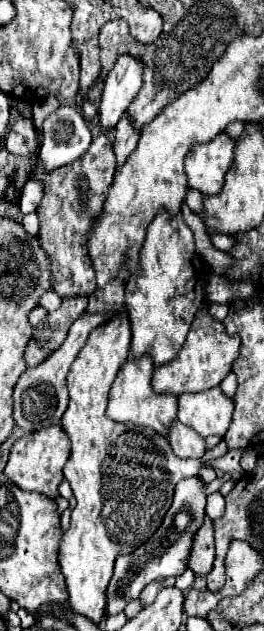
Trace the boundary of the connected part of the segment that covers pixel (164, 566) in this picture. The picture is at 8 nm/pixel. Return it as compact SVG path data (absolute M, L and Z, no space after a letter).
M195 476L183 478L175 486L173 504L171 504L167 516L163 518L163 524L159 526L159 530L151 536L151 540L147 540L147 544L137 548L133 554L117 556L115 574L107 588L107 614L123 612L123 608L131 600L139 598L141 590L149 582L153 582L157 578L167 578L167 576L179 576L187 570L187 558L189 558L193 536L205 518L205 510L203 510L205 500L207 500L207 496L203 494L203 482Z

